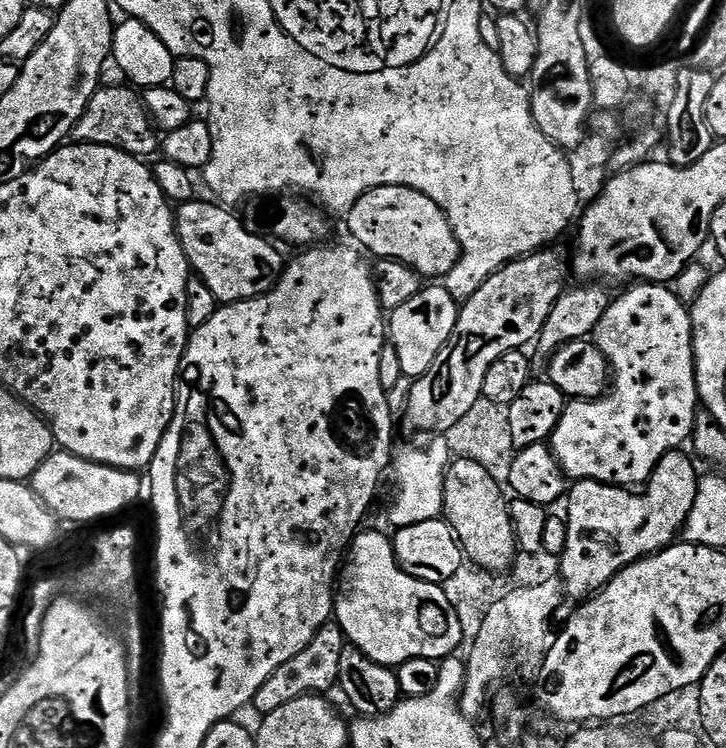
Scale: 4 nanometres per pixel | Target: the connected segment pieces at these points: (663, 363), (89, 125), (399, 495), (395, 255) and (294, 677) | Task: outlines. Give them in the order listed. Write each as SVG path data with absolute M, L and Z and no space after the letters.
M636 282L625 287L621 292L624 293L617 300L615 297L609 303L606 314L602 314L594 333L594 343L600 347L602 354L608 359L610 365L610 387L604 395L596 400L569 399L565 403L564 413L558 422L558 426L552 431L550 441L552 453L558 458L565 477L572 482L597 480L603 484L615 484L617 486L643 486L647 484L649 478L652 477L653 470L667 452L683 449L691 441L698 409L701 407L700 395L696 389L696 359L694 358L694 346L692 345L692 313L689 305L682 303L671 287L662 284Z
M101 86L97 88L82 118L78 118L78 122L72 127L71 139L78 144L114 146L118 150L128 152L131 156L149 158L148 156L153 155L152 157L155 157L162 140L152 123L152 117L148 115L141 93L135 87L123 87Z
M433 435L429 440L432 441L421 448L404 448L395 453L396 501L388 512L388 520L393 529L441 519L444 511L444 475L450 463L450 453L443 435Z
M382 186L370 190L366 194L362 194L362 198L358 198L358 202L354 202L354 206L346 214L346 220L348 220L348 228L352 231L353 238L357 240L355 243L365 253L373 252L373 257L381 260L402 262L414 269L421 278L443 278L447 276L450 270L454 270L460 257L460 243L456 240L456 235L446 218L446 214L434 201L426 198L426 194L413 188Z
M323 624L318 634L314 634L310 646L302 650L302 654L294 654L290 662L282 662L282 666L278 666L278 670L274 670L274 674L270 674L270 678L266 678L262 686L258 686L258 694L254 694L251 707L257 708L259 715L265 717L281 706L286 706L286 702L294 702L294 698L328 694L331 688L335 689L340 683L338 665L342 662L342 650L345 646L344 631L339 624Z

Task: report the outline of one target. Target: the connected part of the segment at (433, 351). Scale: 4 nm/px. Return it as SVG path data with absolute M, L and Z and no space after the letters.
M432 282L421 287L410 302L398 306L386 320L386 336L390 344L398 352L401 374L404 378L415 378L426 374L430 366L434 366L434 358L446 346L446 342L454 334L454 326L460 317L461 305L439 283Z

